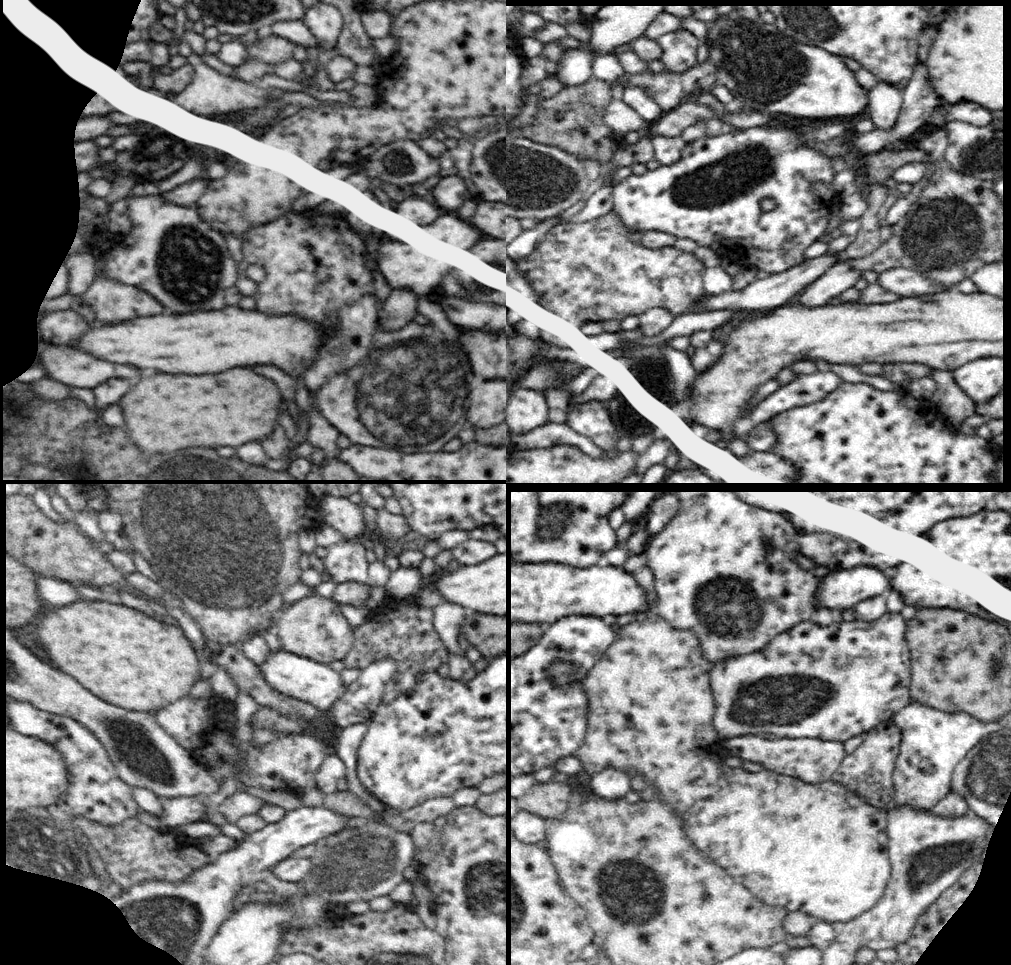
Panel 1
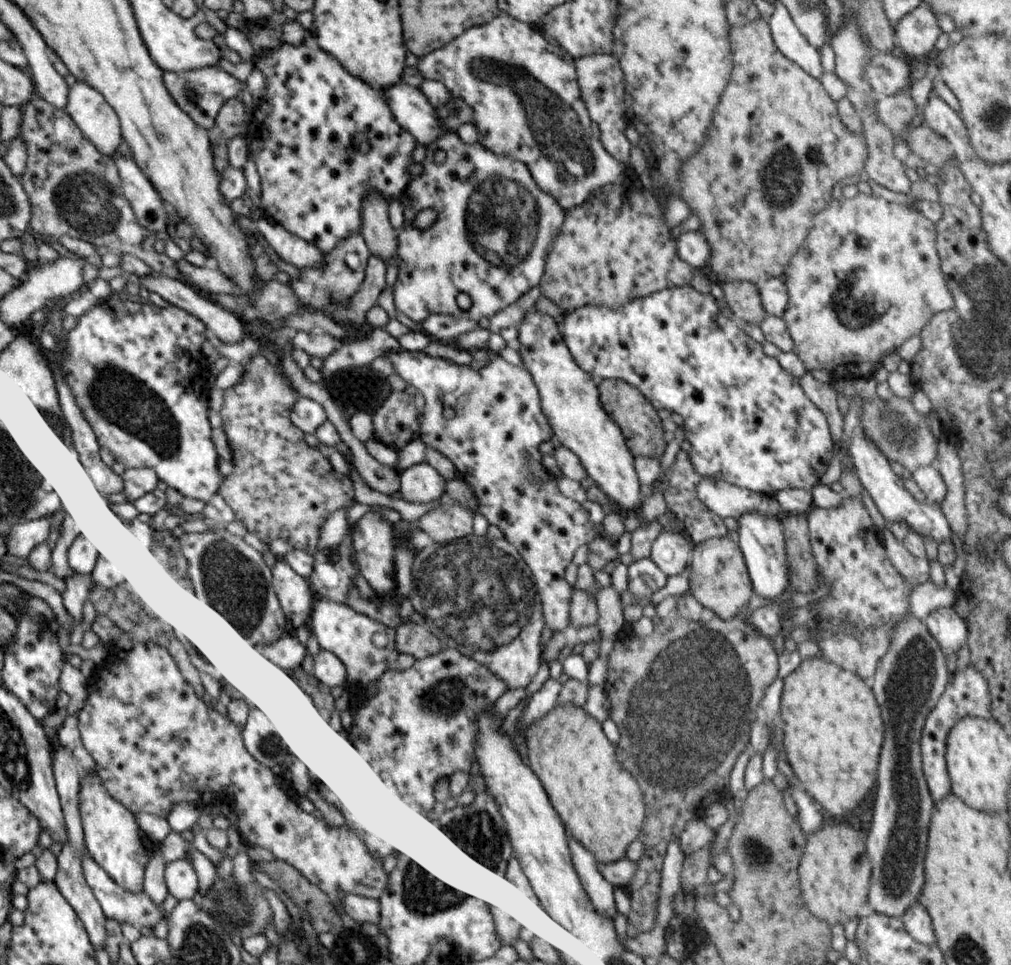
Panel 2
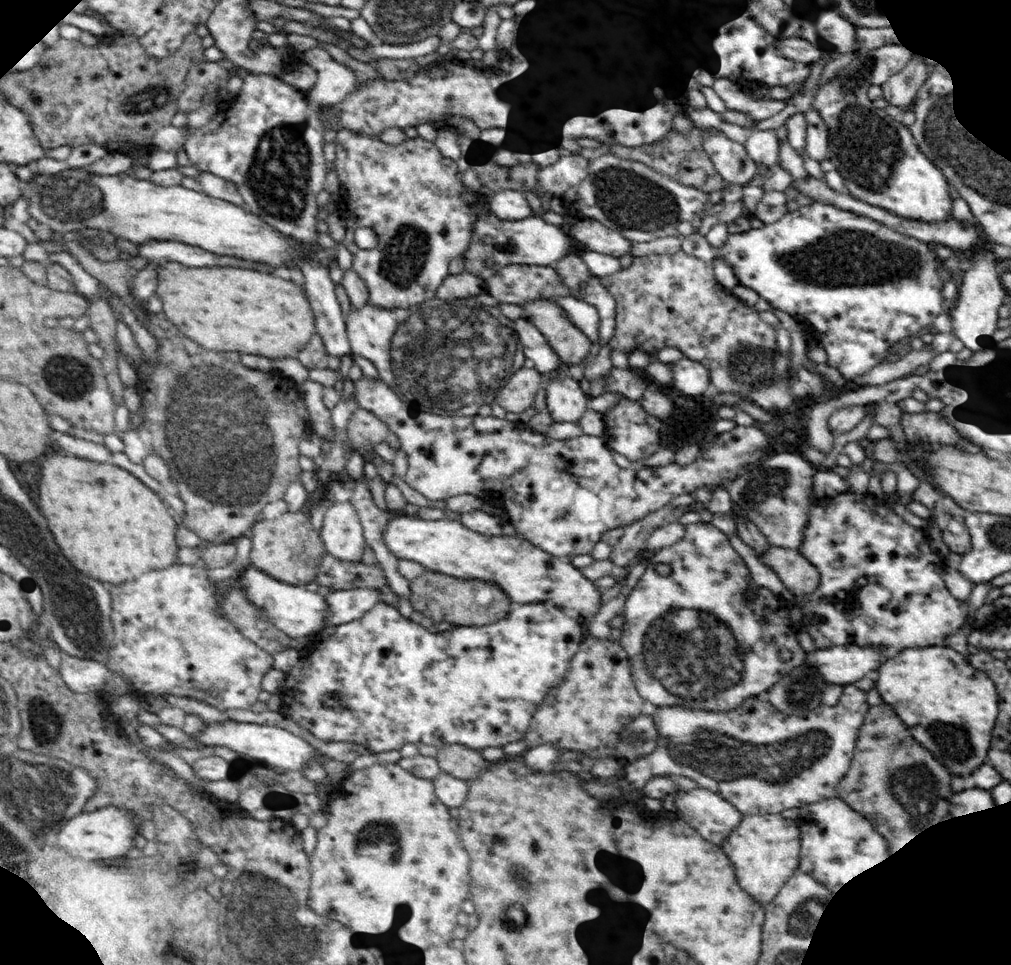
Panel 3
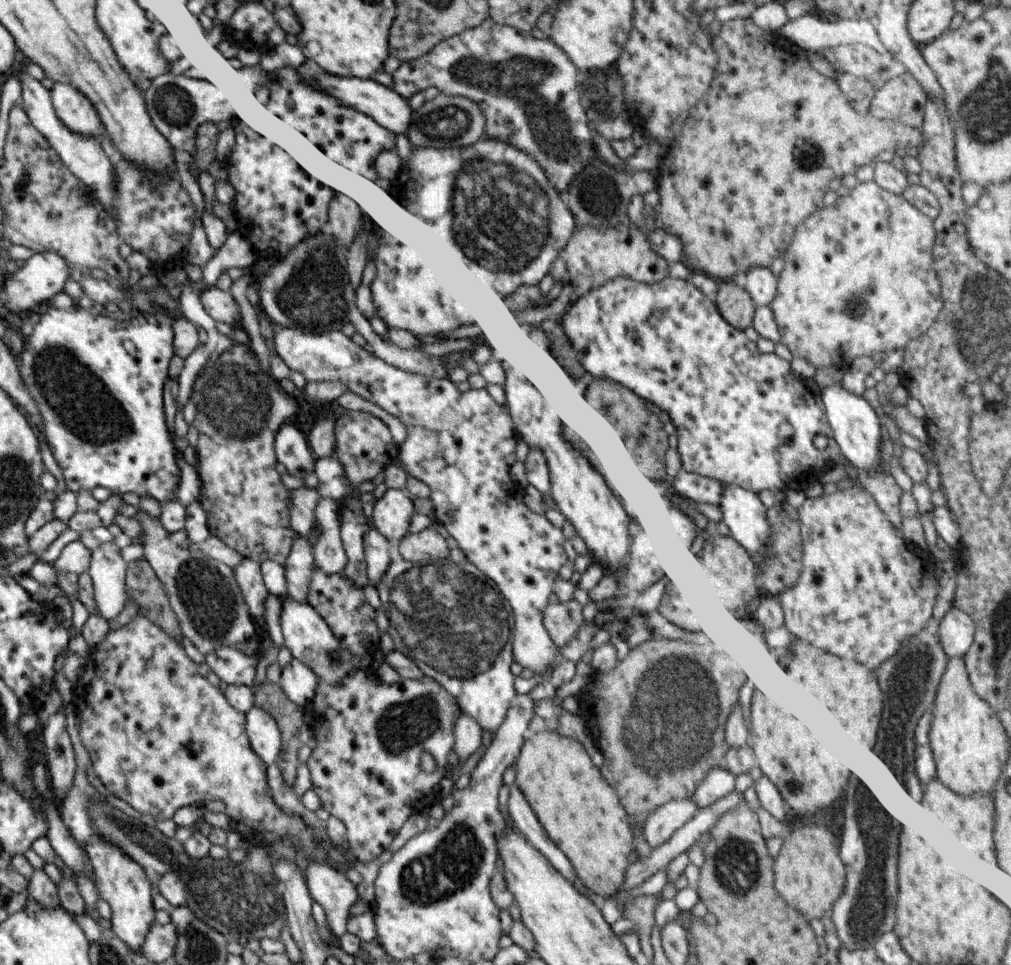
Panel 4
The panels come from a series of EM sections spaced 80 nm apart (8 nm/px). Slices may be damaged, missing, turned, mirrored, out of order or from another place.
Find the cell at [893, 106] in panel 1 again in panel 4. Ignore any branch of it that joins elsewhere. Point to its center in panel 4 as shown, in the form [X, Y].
[44, 276]

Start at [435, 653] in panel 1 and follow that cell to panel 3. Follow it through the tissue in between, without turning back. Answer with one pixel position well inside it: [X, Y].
[332, 574]

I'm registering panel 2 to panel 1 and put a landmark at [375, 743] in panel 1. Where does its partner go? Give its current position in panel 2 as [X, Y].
[789, 474]

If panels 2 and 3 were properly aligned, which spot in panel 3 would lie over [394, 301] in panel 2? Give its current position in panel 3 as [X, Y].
[712, 522]

